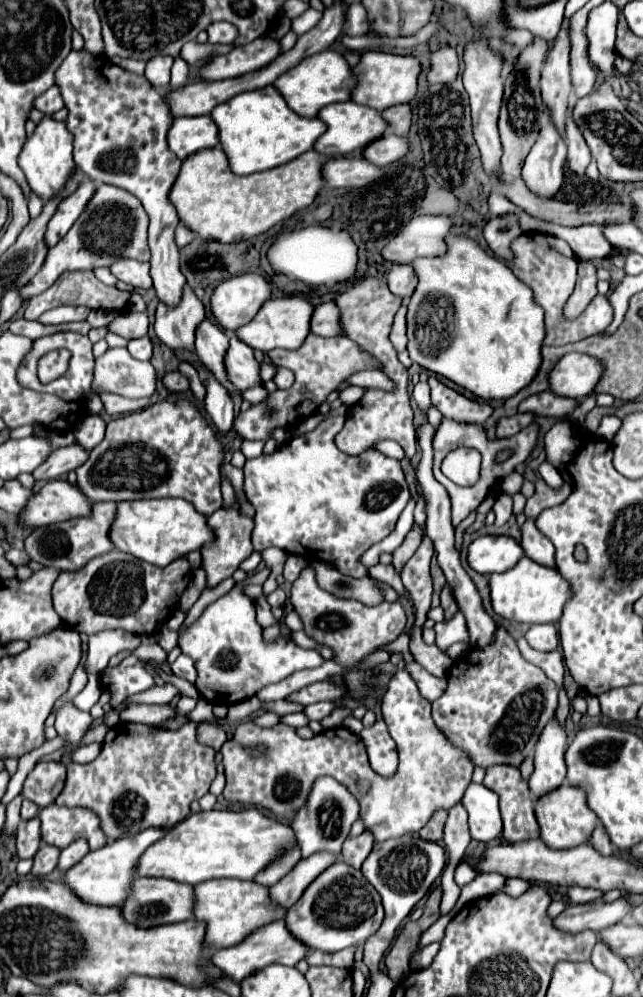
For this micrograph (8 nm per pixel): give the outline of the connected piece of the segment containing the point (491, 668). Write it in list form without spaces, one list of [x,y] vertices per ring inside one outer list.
[[[497,627],[495,631],[495,645],[487,645],[487,649],[471,649],[463,657],[459,657],[449,673],[447,673],[449,687],[447,691],[433,701],[433,719],[437,727],[461,749],[469,751],[475,765],[489,767],[507,763],[519,767],[523,759],[533,751],[537,745],[539,733],[555,717],[557,709],[557,685],[535,665],[523,659],[517,649],[515,639],[509,635],[505,627]]]

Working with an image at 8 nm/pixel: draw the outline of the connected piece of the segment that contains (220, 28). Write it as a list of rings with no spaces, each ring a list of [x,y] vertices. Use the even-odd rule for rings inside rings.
[[[225,21],[223,23],[211,23],[207,27],[207,35],[209,35],[211,43],[233,43],[239,37],[237,29]]]

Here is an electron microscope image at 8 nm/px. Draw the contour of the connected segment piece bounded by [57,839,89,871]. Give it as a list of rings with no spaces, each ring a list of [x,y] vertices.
[[[85,839],[71,843],[69,847],[65,847],[65,849],[61,851],[57,869],[59,869],[59,871],[67,871],[67,869],[71,869],[71,865],[75,865],[77,861],[81,861],[81,859],[85,857],[87,851],[89,851],[89,847],[87,847],[87,841],[85,841]]]

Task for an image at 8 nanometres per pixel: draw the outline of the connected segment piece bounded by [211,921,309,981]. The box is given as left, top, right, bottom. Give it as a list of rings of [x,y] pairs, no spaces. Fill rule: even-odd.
[[[273,921],[265,927],[261,927],[259,931],[255,931],[253,935],[249,935],[245,941],[241,941],[235,947],[227,947],[227,949],[219,949],[211,955],[211,961],[215,967],[219,967],[229,979],[233,981],[243,981],[247,975],[253,975],[255,971],[273,965],[273,963],[281,963],[281,965],[289,965],[295,967],[301,959],[305,959],[309,955],[307,947],[297,939],[291,937],[291,931],[287,929],[285,921]]]

